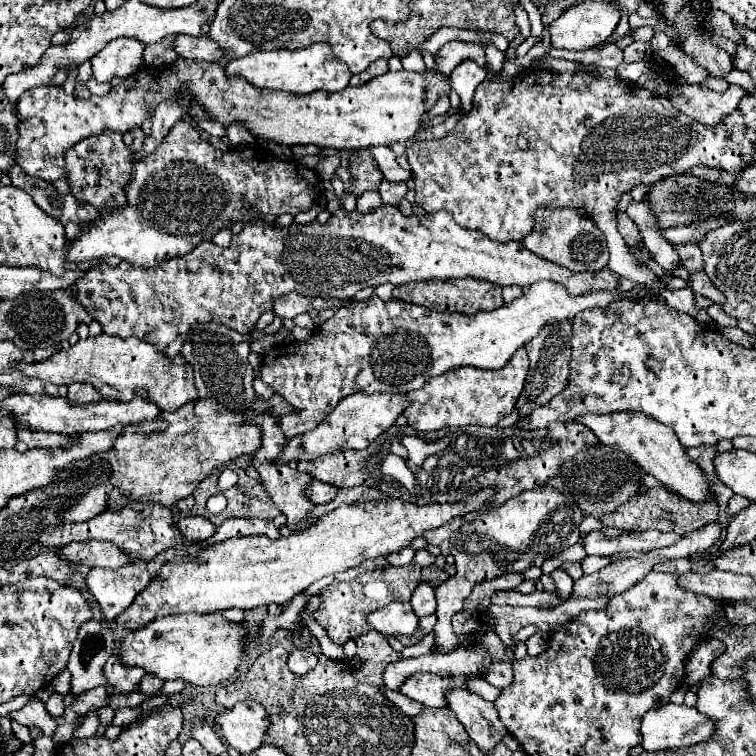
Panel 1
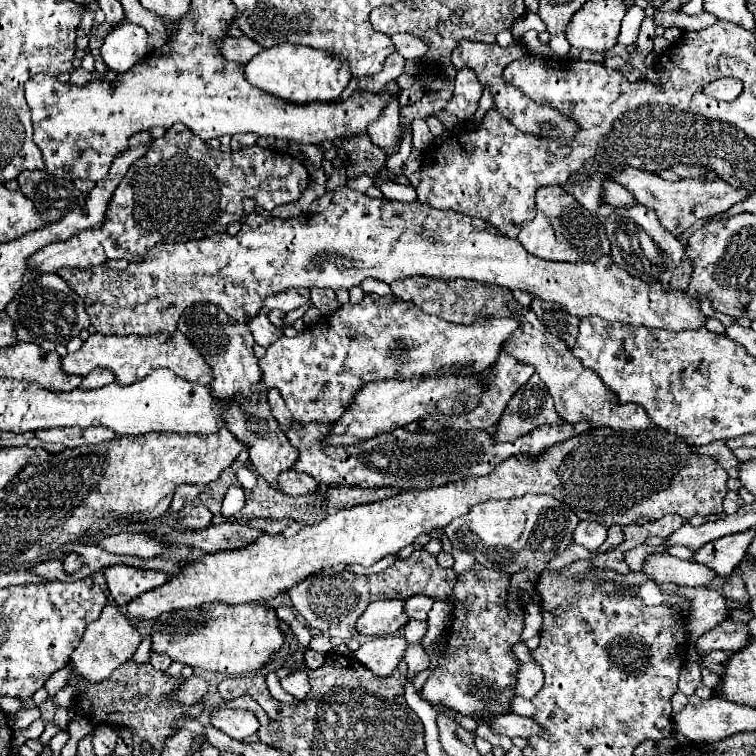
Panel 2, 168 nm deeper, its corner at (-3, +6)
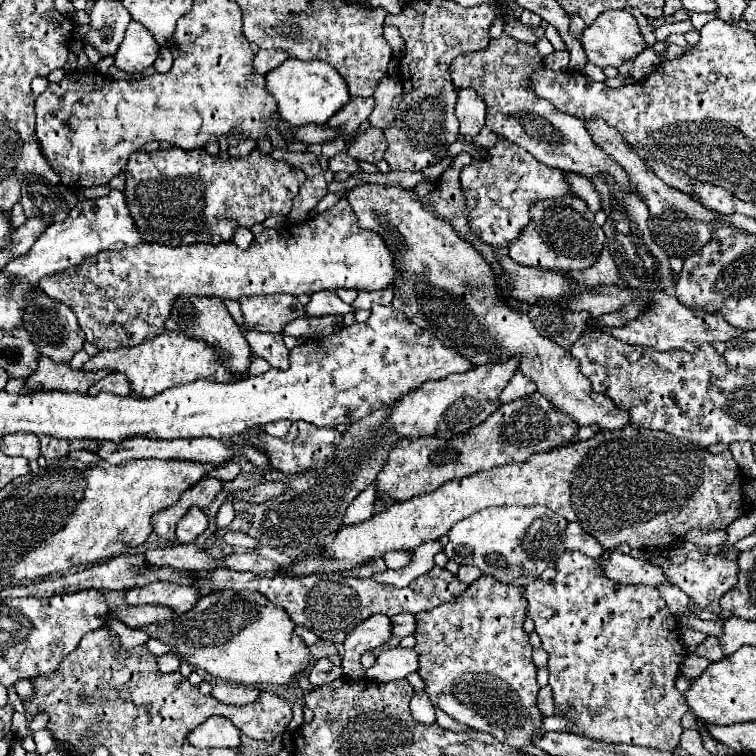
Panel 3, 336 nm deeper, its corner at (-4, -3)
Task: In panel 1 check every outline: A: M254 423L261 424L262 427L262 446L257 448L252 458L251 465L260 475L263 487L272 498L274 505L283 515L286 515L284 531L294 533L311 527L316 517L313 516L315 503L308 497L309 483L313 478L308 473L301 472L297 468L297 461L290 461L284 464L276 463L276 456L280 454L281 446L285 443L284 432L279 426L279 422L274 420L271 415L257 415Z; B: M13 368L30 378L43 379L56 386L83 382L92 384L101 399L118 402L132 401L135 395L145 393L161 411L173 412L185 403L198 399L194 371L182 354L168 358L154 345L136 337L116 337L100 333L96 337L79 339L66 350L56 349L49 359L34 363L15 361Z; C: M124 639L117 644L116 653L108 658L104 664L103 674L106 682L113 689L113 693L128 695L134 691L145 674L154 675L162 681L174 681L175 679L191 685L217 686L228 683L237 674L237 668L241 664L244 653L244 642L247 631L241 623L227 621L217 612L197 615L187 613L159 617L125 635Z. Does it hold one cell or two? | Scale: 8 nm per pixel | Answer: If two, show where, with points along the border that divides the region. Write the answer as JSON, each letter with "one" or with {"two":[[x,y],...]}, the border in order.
{"A":"one","B":"one","C":{"two":[[116,653],[118,659],[125,666],[138,666],[145,673]]}}

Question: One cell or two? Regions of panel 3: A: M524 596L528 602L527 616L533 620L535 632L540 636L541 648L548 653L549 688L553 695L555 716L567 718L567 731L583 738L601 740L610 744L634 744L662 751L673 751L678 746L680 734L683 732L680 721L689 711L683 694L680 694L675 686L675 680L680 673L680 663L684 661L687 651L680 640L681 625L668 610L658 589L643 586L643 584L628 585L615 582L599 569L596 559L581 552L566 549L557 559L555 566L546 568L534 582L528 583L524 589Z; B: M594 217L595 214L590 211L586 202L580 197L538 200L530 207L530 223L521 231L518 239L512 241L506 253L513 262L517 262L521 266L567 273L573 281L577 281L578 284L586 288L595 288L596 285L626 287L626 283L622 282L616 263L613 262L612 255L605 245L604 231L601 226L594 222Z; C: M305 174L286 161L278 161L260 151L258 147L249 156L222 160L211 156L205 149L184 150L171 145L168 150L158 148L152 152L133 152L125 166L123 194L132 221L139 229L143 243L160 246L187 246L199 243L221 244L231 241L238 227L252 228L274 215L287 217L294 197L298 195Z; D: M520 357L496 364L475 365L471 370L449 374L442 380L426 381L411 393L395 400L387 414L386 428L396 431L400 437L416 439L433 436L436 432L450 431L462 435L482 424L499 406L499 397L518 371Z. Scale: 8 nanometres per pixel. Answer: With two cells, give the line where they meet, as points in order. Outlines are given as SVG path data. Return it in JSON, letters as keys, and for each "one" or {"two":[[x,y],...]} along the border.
{"A":"one","B":{"two":[[605,245],[591,265],[581,270],[571,271],[568,274]]},"C":"one","D":"one"}

